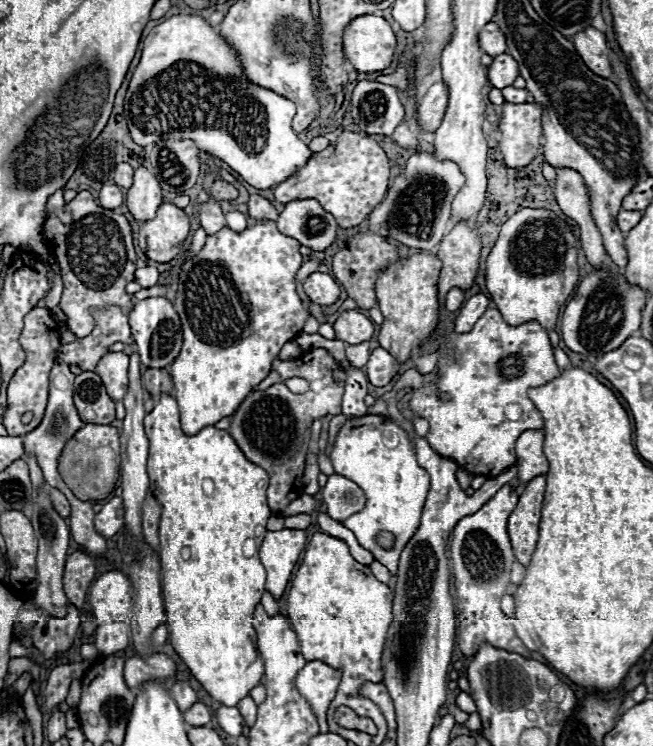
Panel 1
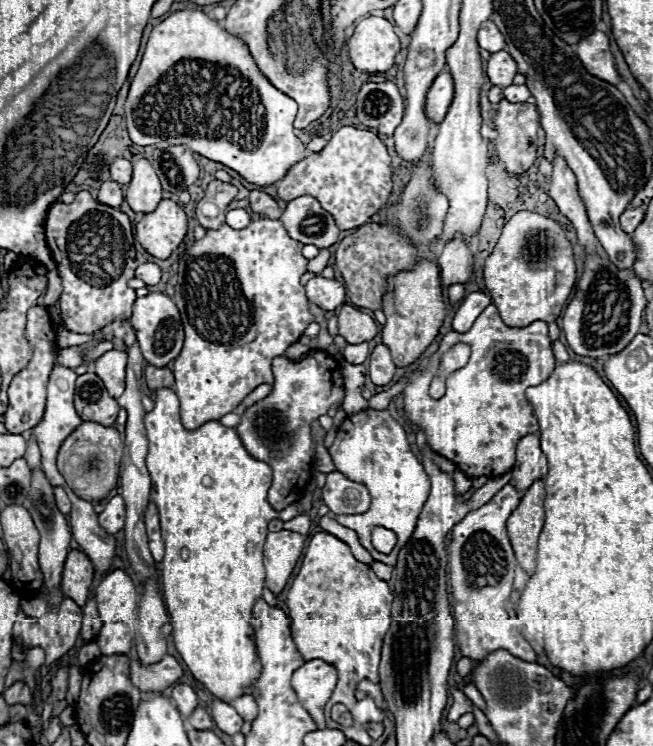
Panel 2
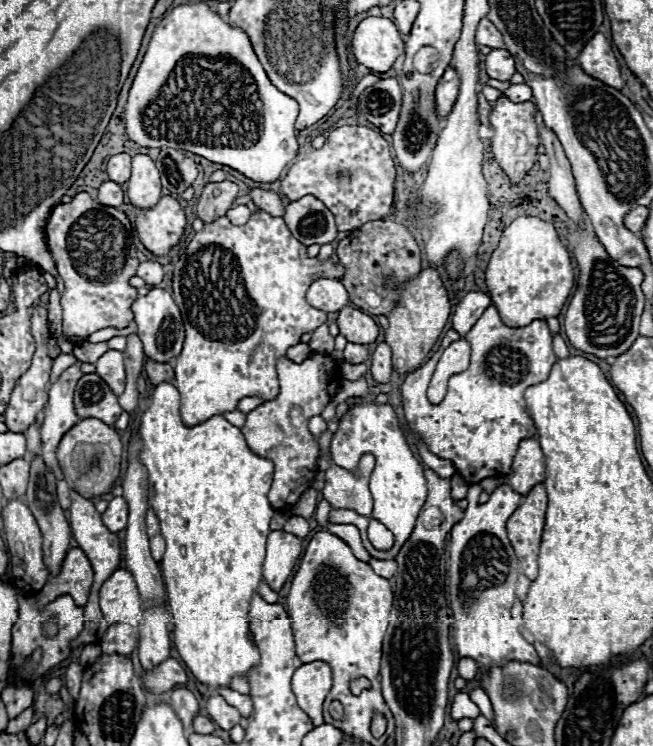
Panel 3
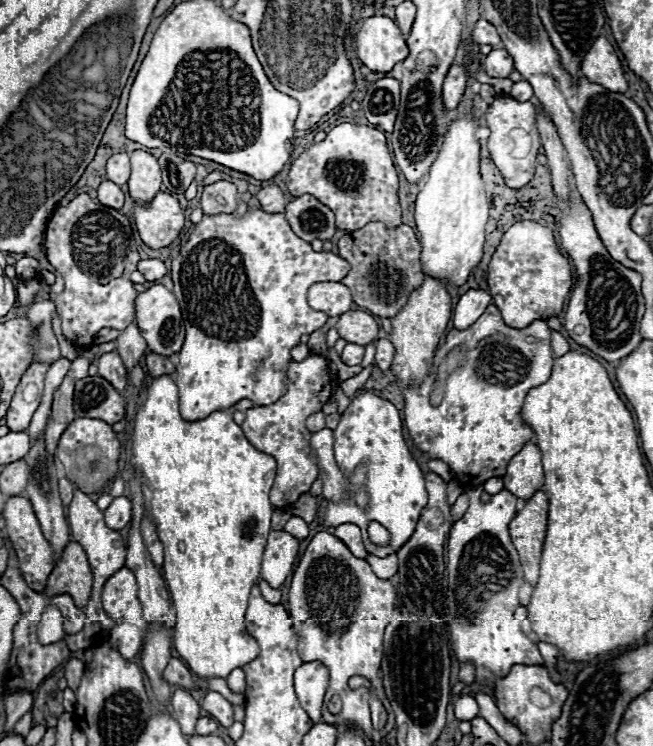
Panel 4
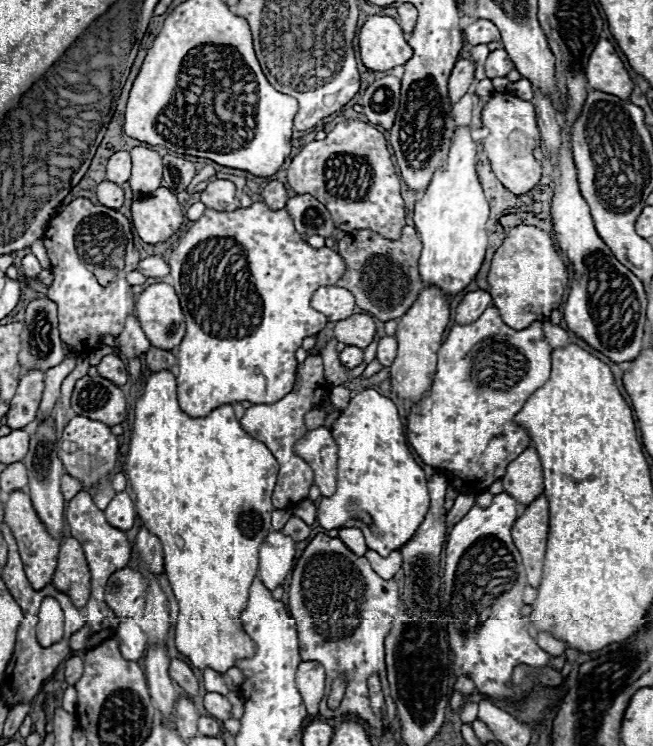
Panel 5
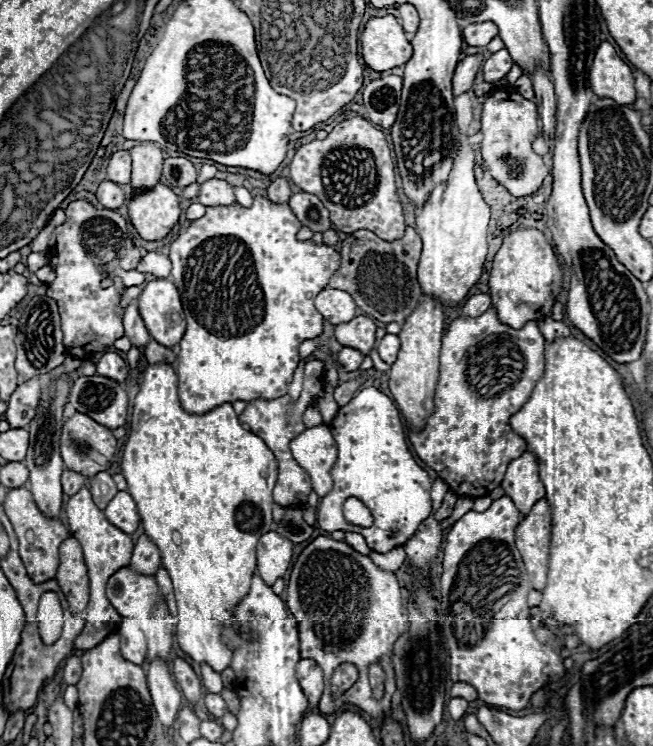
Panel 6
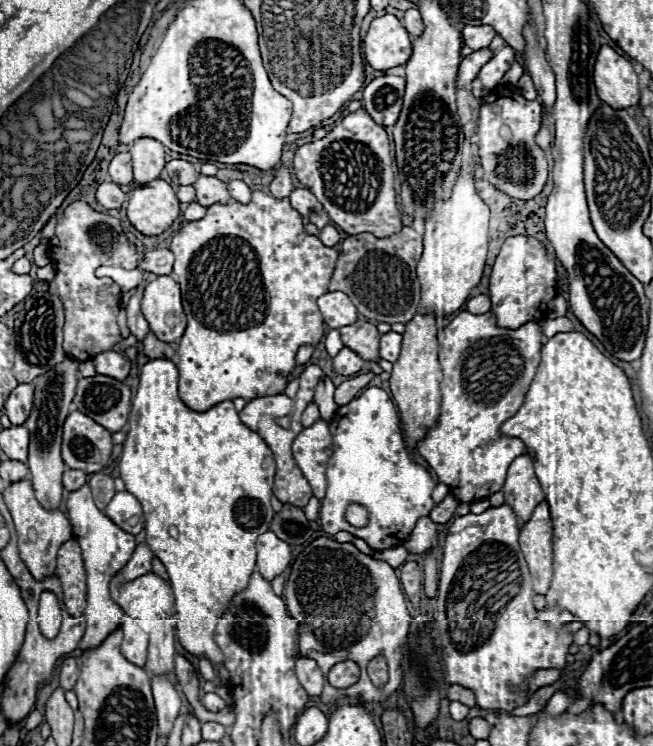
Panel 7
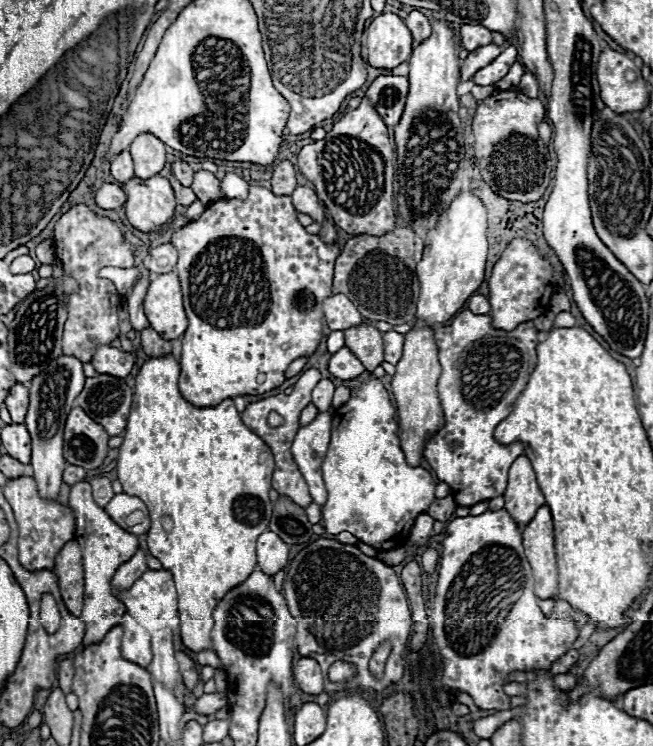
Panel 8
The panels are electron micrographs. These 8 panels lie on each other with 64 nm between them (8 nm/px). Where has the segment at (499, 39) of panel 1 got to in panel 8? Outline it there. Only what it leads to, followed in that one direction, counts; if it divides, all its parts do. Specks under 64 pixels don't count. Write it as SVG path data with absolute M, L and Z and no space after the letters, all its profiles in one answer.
M464 24L460 28L460 38L462 38L462 46L466 50L474 50L474 48L480 48L482 44L490 44L492 42L492 30L488 30L486 26L472 26L472 24Z

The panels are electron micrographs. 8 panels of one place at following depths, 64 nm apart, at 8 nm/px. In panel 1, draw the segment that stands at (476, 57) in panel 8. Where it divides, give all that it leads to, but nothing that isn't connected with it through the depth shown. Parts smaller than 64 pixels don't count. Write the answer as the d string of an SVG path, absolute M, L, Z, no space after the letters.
M442 80L428 88L424 98L418 102L418 124L422 132L436 132L438 124L442 124L442 116L448 104L448 90Z

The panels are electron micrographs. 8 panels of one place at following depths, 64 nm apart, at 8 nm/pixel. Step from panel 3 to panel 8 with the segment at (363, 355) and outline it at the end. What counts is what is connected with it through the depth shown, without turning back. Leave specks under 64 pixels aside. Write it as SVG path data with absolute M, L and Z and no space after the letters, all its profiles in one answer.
M342 348L336 354L332 354L328 368L336 378L342 378L342 380L352 380L366 370L364 364L348 348Z

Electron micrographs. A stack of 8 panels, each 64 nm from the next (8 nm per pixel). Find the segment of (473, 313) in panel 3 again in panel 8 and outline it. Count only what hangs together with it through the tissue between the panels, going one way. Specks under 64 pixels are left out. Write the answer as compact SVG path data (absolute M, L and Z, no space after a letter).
M476 294L468 300L468 310L474 312L474 314L488 314L490 312L490 302L488 302L486 296Z

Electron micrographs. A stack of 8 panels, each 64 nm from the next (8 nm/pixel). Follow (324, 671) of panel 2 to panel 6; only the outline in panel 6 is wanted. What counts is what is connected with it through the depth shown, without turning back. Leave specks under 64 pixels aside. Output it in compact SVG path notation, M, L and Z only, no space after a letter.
M300 660L296 666L296 672L298 672L302 692L308 698L308 706L310 706L310 710L314 710L318 706L322 690L324 690L322 668L318 668L314 660Z

